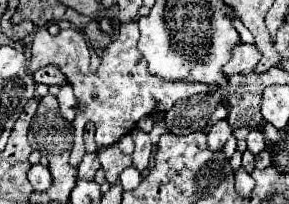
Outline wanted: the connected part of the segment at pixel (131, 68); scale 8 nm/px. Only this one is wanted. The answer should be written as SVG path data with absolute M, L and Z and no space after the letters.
M137 19L131 23L121 25L119 39L113 41L101 57L101 67L97 71L89 69L89 49L83 39L83 33L77 29L61 31L57 37L51 37L47 27L41 27L31 43L31 59L29 69L37 71L45 65L57 65L67 81L71 83L75 97L77 97L77 115L73 119L75 127L75 141L71 149L69 163L77 167L85 155L83 147L83 129L87 123L95 127L95 141L97 145L112 145L121 135L127 135L135 129L137 121L145 115L169 111L179 99L187 99L195 93L207 93L209 87L203 87L201 83L187 83L187 81L163 81L147 71L147 63L143 63L143 57L137 51L139 41L139 27Z

